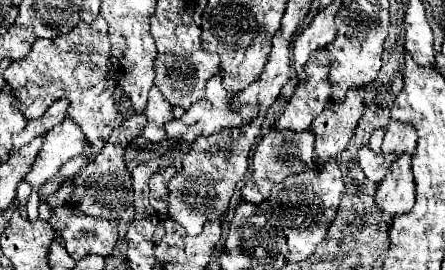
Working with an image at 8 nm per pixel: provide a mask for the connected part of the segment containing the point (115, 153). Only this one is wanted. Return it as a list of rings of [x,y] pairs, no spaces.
[[[132,114],[128,116],[108,138],[106,146],[102,148],[102,152],[98,154],[98,158],[82,168],[82,174],[78,174],[76,178],[76,192],[70,198],[70,202],[74,206],[78,206],[82,212],[86,210],[86,214],[94,214],[98,218],[106,218],[106,220],[122,220],[122,222],[130,222],[134,216],[134,190],[132,190],[132,180],[130,180],[130,172],[126,170],[126,162],[124,162],[124,146],[134,140],[142,128],[146,124],[146,114]]]

